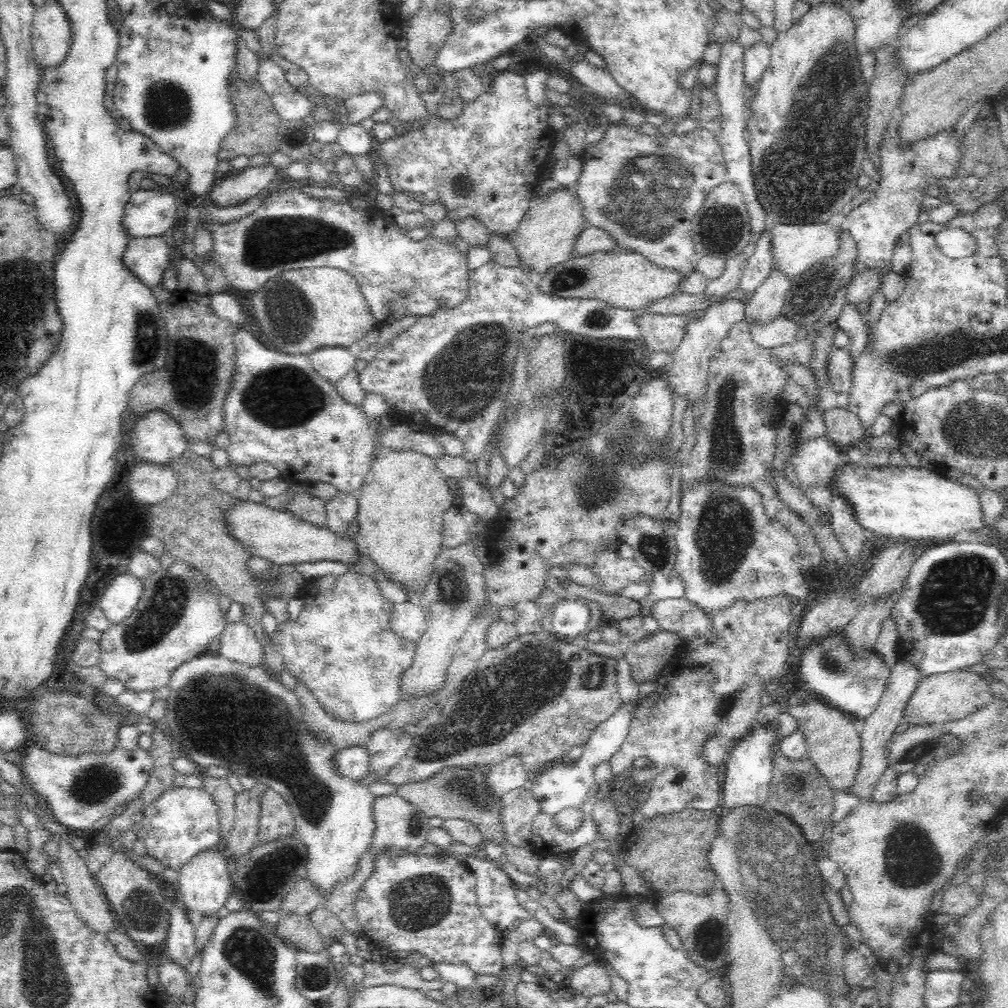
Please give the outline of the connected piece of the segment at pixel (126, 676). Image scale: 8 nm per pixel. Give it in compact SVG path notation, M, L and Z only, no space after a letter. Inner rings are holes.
M175 560L173 564L168 567L168 570L161 568L158 570L158 572L156 572L156 574L152 574L152 576L142 579L142 583L144 584L144 592L142 592L142 598L140 598L138 601L132 616L130 616L130 618L126 618L124 622L120 622L120 624L111 624L108 630L106 630L102 636L100 636L98 643L100 645L101 656L100 662L98 662L98 667L100 667L100 670L105 675L105 678L116 679L120 681L124 688L132 692L153 692L156 689L168 686L169 678L172 676L172 672L178 668L178 666L182 666L184 662L188 662L188 660L192 660L192 658L201 655L202 653L206 653L210 642L218 639L220 634L222 634L224 631L224 628L227 626L225 616L220 611L220 605L218 603L219 598L217 598L213 592L205 592L205 590L199 586L203 581L206 580L208 579L203 573L198 570L193 570L193 568L189 566L188 563L177 560Z

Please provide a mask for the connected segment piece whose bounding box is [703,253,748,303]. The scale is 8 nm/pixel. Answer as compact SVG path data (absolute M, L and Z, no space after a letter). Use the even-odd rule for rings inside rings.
M740 253L725 261L722 274L716 280L710 281L703 290L708 301L717 302L721 296L738 287L747 258L746 254Z

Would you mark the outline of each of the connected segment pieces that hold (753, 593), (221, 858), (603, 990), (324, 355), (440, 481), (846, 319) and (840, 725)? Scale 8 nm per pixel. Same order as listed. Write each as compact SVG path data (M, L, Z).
M710 479L709 481L698 483L691 489L686 489L681 492L680 510L681 512L677 523L678 530L674 536L677 547L675 561L676 569L685 587L684 596L686 596L690 602L697 604L699 608L702 608L708 616L714 616L714 614L718 614L718 612L724 610L724 608L730 608L730 606L734 604L733 602L736 602L738 599L744 599L750 602L758 600L759 598L784 595L794 596L794 598L799 598L799 602L804 602L806 597L810 594L811 591L809 590L808 581L805 580L805 576L803 576L803 571L801 570L800 550L796 537L776 519L770 518L766 514L761 495L750 487L750 485L732 487L732 485L722 483L722 481L718 481L718 479Z
M220 847L208 852L198 852L186 866L182 866L179 871L179 879L176 882L180 888L179 902L187 912L189 919L191 916L214 916L218 914L220 908L224 908L227 898L233 890L233 867L230 858Z
M600 960L569 971L563 982L574 993L582 993L588 998L606 995L612 988L607 970Z
M326 347L309 355L314 371L333 385L349 370L354 369L357 359L357 356L350 354L347 347Z
M391 449L387 454L378 455L372 461L362 488L356 493L358 499L358 544L366 556L378 569L388 573L392 582L403 585L410 592L409 598L418 604L419 596L424 594L427 582L437 567L442 550L443 516L447 509L458 502L458 495L450 490L448 479L438 471L436 459L412 449Z
M845 303L841 315L836 322L840 329L848 335L847 349L850 351L853 361L858 362L858 356L862 354L866 343L869 341L869 333L866 326L866 321L856 305Z
M807 700L798 706L786 707L785 711L796 718L807 744L807 758L836 791L847 792L854 784L860 768L861 734L856 731L852 717L838 709L819 701Z

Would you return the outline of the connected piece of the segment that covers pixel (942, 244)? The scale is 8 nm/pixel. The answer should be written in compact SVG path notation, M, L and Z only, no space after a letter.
M949 226L935 236L942 256L950 259L969 257L976 252L976 239L964 229Z

